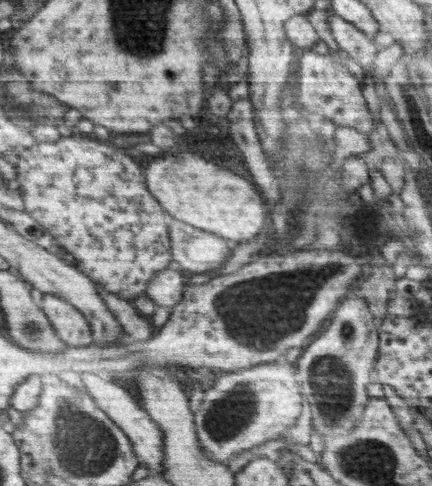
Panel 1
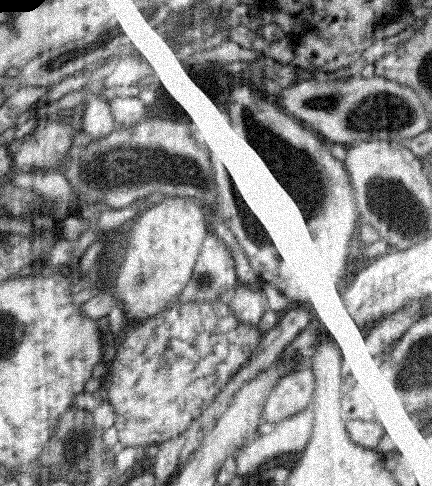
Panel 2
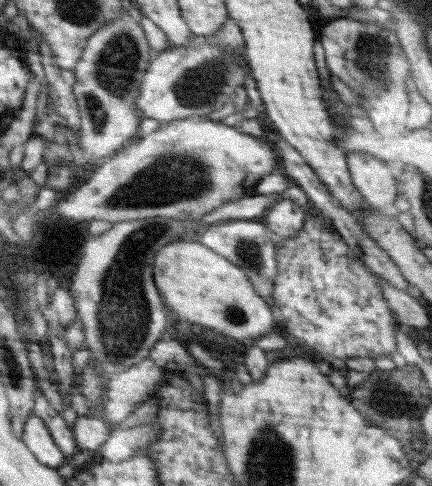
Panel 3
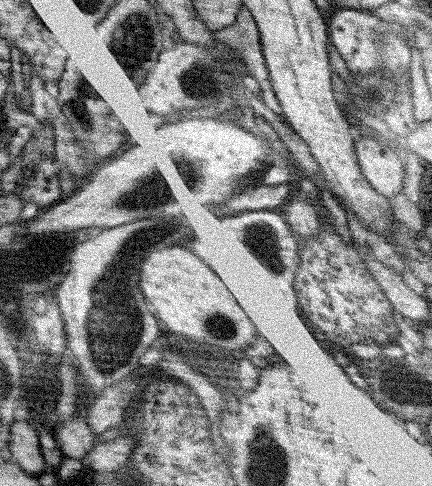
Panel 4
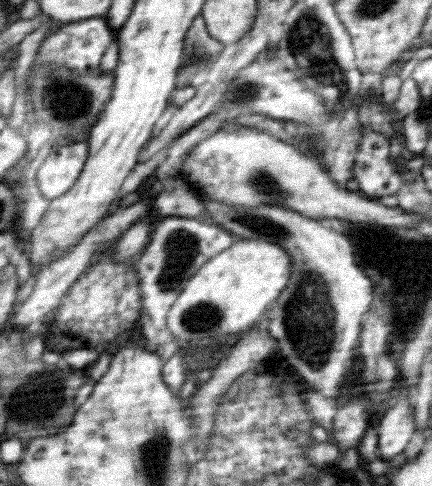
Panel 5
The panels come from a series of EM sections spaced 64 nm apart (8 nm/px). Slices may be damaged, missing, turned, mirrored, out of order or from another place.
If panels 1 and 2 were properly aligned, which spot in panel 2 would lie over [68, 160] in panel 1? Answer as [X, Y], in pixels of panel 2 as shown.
[128, 398]

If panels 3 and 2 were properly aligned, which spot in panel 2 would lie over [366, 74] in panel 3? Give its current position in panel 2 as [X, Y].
[414, 360]

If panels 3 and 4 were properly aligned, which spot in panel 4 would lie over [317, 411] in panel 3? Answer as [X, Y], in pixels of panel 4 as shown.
[307, 420]

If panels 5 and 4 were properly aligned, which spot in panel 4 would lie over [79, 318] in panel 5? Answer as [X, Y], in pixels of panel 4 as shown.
[361, 311]

